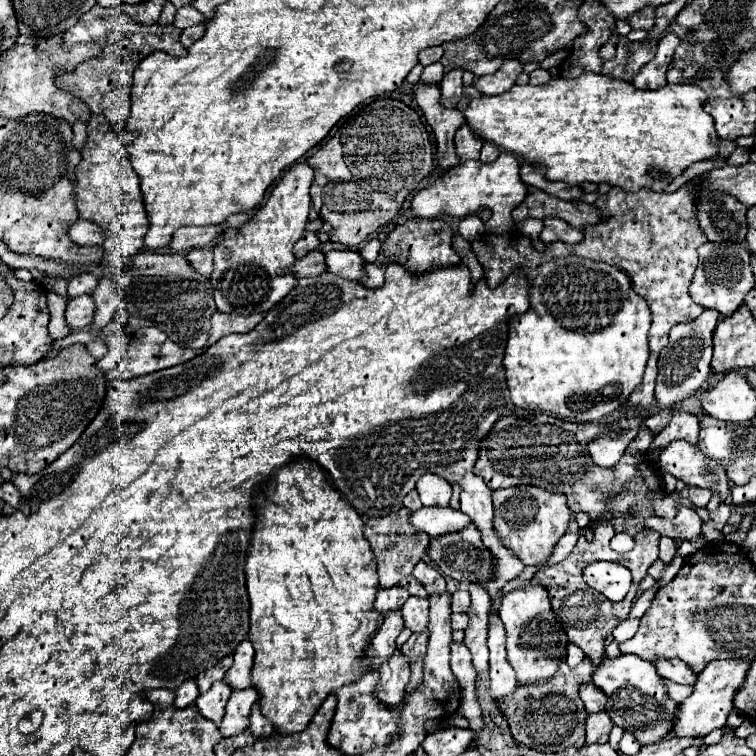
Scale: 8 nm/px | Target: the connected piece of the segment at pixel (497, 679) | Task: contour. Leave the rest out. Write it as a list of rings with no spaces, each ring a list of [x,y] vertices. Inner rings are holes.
[[[490,610],[488,618],[488,648],[490,648],[490,692],[492,698],[498,700],[516,688],[516,674],[506,658],[506,636],[502,620],[494,610]]]

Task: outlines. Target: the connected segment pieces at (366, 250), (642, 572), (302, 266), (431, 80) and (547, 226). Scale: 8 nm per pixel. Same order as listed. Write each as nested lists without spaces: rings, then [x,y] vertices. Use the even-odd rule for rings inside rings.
[[[370,240],[366,242],[366,246],[360,250],[360,256],[366,260],[366,262],[376,262],[376,256],[378,256],[378,250],[380,250],[380,240]]]
[[[642,530],[634,536],[634,550],[630,550],[630,572],[632,572],[632,592],[638,590],[640,580],[646,576],[648,568],[658,560],[658,540],[660,534],[654,530]]]
[[[312,250],[308,252],[308,256],[296,260],[292,266],[290,266],[290,272],[296,276],[296,278],[304,278],[304,276],[320,276],[326,272],[324,268],[324,254],[320,250]]]
[[[440,62],[430,64],[430,66],[424,68],[424,72],[422,72],[422,76],[420,76],[420,84],[440,84],[442,76],[444,76],[442,64],[440,64]]]
[[[544,218],[544,228],[538,236],[542,242],[568,242],[568,244],[576,244],[582,240],[582,232],[572,228],[568,222],[560,220],[560,218]]]

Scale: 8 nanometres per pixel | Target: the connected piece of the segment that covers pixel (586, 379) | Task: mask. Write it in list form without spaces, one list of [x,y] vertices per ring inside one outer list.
[[[566,256],[544,262],[528,292],[530,308],[508,320],[508,342],[504,352],[506,384],[514,406],[530,411],[554,412],[572,422],[594,422],[624,404],[630,392],[642,382],[650,356],[648,330],[650,308],[632,290],[628,276],[604,262]]]

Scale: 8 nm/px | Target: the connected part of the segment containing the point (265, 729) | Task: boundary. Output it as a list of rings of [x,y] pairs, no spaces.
[[[260,702],[252,706],[252,716],[250,716],[250,732],[254,738],[268,738],[274,734],[272,724],[262,716],[260,712]]]

